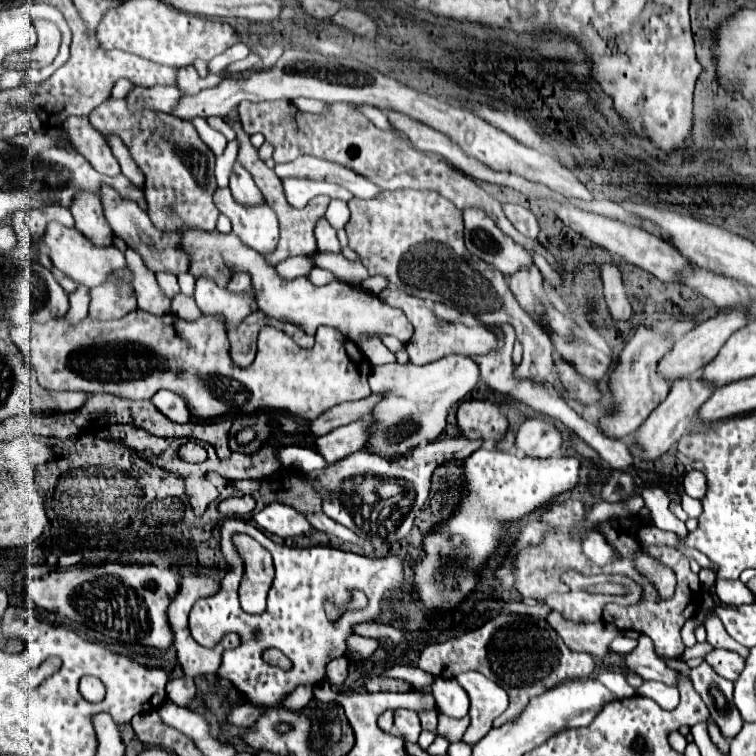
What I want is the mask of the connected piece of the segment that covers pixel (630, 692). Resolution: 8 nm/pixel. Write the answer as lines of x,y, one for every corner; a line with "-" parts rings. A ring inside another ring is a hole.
602,672
598,674
598,680
610,688
618,698
630,698
634,696
634,688
624,680
622,674
616,674
616,672

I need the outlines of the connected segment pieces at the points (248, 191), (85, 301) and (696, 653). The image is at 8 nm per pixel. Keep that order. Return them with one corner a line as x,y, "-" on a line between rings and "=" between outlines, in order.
234,164
234,174
230,178
230,190
232,190
232,196
236,198
236,202
240,202
242,206
258,206
264,202
264,196
258,190
258,186
254,184
250,172
246,172
238,164
=
78,286
78,290
74,294
70,294
70,310
64,316
64,320
70,322
70,326
76,326
78,322
82,322
82,318
88,316
88,304
90,304
88,288
=
708,642
696,643
693,647
685,648
680,660
686,662
691,658
705,657
712,649

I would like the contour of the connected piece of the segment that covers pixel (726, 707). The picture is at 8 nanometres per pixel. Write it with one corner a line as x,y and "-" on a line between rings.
704,662
698,668
690,670
690,678
694,682
694,688
702,696
704,704
710,710
710,718
718,724
722,736
726,740
732,740
740,728
742,728
742,716
738,714
738,708
734,706
732,698
732,682
718,676
710,666

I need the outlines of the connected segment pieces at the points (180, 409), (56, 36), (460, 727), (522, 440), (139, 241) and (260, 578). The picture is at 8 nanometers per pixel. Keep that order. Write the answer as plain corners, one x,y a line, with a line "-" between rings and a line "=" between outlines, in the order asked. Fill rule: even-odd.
160,390
160,392
156,392
154,398
152,398
152,402
154,402
154,406
156,406
168,420
172,420
172,422
176,422
176,424
186,424
186,422
190,420
190,410
188,410
186,402
184,402
178,394
174,394
174,392
170,392
170,390
=
36,20
36,30
38,30
38,44
34,50
28,52
28,66
32,68
42,68
52,64
52,60
58,54
60,46
60,30
56,24
48,20
=
438,716
438,726
436,726
436,734
446,738
448,742
458,742
462,738
462,734
466,732
470,724
470,718
450,718
450,716
=
528,418
516,434
516,446
532,458
550,458
562,448
562,432
550,418
=
102,186
102,192
100,192
100,198
102,198
102,206
104,206
104,214
106,214
106,220
110,222
114,234
118,234
126,244
128,248
136,250
144,264
152,270
152,272
170,272
170,274
180,274
184,270
188,270
188,258
176,250
178,242
180,242
180,236
174,234
174,232
160,232
154,228
154,224
150,222
148,214
138,208
138,204
130,202
130,200
124,200
120,198
110,186
=
234,534
232,540
245,564
238,591
241,608
250,614
262,614
266,610
266,598
274,578
272,556
246,534

